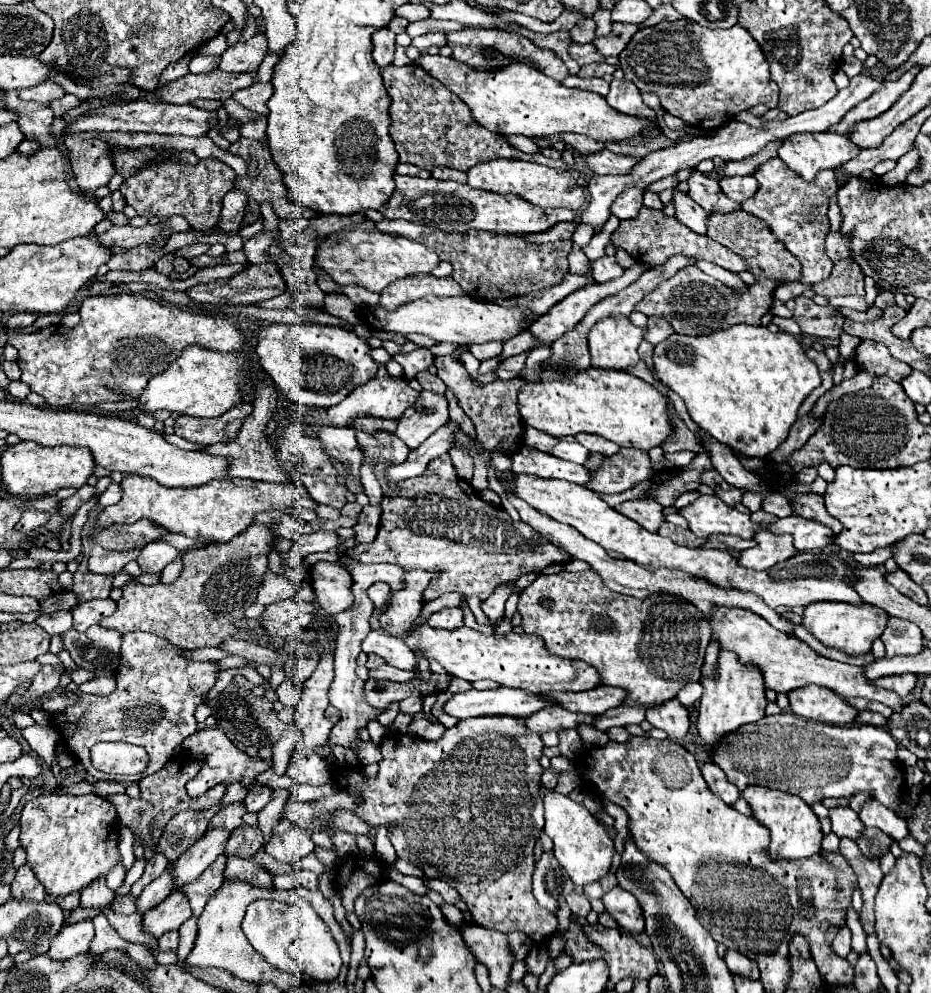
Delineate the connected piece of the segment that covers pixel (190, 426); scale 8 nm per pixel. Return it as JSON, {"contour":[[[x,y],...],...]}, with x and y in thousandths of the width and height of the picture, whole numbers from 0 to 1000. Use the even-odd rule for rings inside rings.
{"contour":[[[259,405],[257,409],[244,413],[235,421],[192,419],[188,423],[188,437],[218,449],[233,447],[233,445],[248,445],[255,441],[259,427],[267,415],[270,415],[270,407]]]}

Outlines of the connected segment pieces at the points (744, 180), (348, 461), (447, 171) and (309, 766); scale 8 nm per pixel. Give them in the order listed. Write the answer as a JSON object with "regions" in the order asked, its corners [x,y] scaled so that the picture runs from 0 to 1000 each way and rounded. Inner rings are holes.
{"regions":[[[[809,177],[777,179],[772,185],[774,185],[774,191],[779,193],[779,197],[783,197],[785,201],[789,201],[794,205],[805,201],[813,193],[813,181]]],[[[349,429],[349,431],[340,433],[340,441],[347,443],[347,447],[351,449],[351,457],[356,457],[360,463],[364,463],[371,469],[375,495],[379,495],[379,497],[390,495],[390,487],[386,485],[390,453],[381,441],[381,433]]],[[[467,169],[463,173],[465,179],[469,181],[491,181],[491,183],[502,183],[502,175],[495,173],[495,171],[489,171],[489,169]]],[[[349,655],[345,659],[340,675],[334,679],[334,683],[328,689],[328,697],[325,697],[325,705],[323,705],[323,721],[319,725],[321,733],[323,733],[323,747],[313,757],[313,767],[310,767],[310,773],[308,773],[308,781],[319,785],[321,790],[345,792],[353,785],[351,769],[349,769],[347,761],[343,761],[343,753],[351,749],[353,737],[358,733],[358,729],[349,723],[349,713],[353,711],[351,697],[353,697],[353,691],[356,691],[358,683],[360,683],[360,679],[358,679],[358,655]]]]}

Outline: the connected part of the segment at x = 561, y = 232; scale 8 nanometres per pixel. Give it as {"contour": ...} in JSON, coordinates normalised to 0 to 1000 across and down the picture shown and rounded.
{"contour":[[[603,224],[600,228],[588,232],[588,236],[573,236],[573,238],[562,238],[568,244],[596,244],[596,242],[613,242],[620,226],[618,224]]]}

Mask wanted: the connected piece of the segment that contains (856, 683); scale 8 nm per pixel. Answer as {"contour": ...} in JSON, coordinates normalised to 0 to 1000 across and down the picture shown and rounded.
{"contour":[[[768,612],[768,618],[764,620],[762,626],[766,632],[766,640],[772,645],[772,653],[792,657],[794,663],[802,669],[805,667],[813,669],[820,675],[822,691],[832,697],[850,697],[860,691],[878,689],[897,695],[897,699],[905,703],[927,701],[933,705],[948,707],[955,713],[959,713],[959,717],[966,717],[972,711],[970,703],[963,701],[959,695],[951,695],[933,687],[927,679],[927,671],[914,671],[899,665],[890,665],[878,659],[869,649],[860,647],[856,640],[845,640],[832,634],[826,626],[820,626],[820,622],[815,622],[813,618],[794,612]]]}

